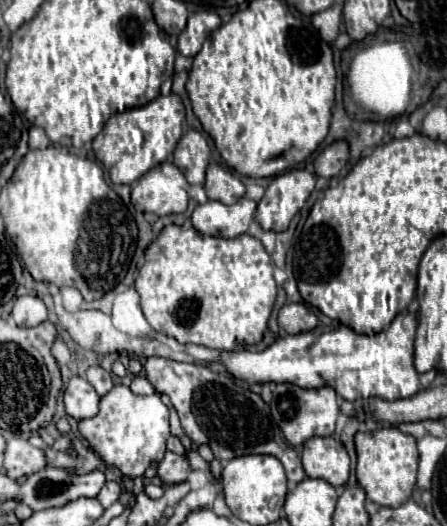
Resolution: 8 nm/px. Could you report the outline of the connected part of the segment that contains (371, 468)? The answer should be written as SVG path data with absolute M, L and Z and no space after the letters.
M386 427L386 429L374 429L370 433L358 431L354 441L356 441L356 455L358 455L356 477L362 489L366 491L366 497L386 507L398 507L406 499L410 499L418 477L416 439L412 435L402 433L396 427Z

